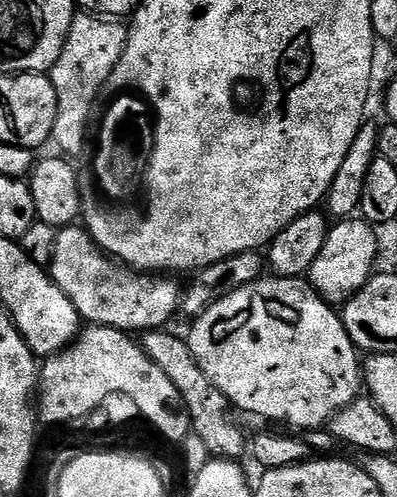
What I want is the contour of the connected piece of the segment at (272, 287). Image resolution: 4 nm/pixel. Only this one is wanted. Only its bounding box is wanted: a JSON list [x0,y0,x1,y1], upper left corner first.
[188,276,364,432]

